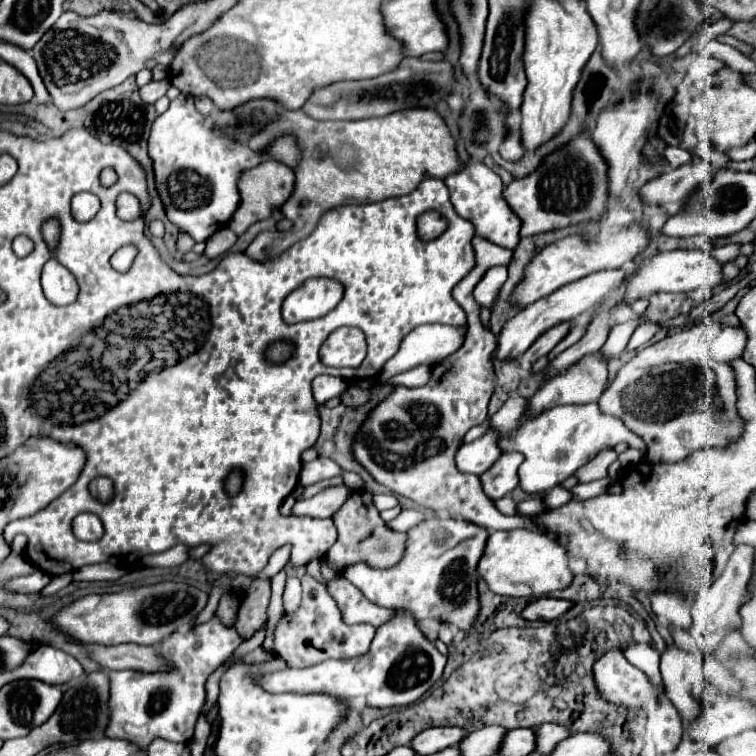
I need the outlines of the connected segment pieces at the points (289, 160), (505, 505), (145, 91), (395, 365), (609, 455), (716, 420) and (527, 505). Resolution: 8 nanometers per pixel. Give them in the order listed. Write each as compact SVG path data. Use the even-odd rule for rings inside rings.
M180 94L172 100L170 108L160 114L150 132L148 152L154 160L156 188L162 196L168 218L182 230L186 230L194 242L206 242L214 234L216 224L226 226L240 206L238 180L240 176L266 162L276 160L286 166L298 166L302 150L296 136L276 136L264 150L254 152L240 140L226 138L216 132L214 126L204 124L204 116L194 108L194 98Z
M504 496L500 500L496 500L496 506L502 514L506 516L518 516L518 510L516 510L516 502L512 500L512 496Z
M162 78L162 80L152 80L150 84L146 84L144 88L140 88L140 94L142 94L142 100L144 102L156 102L158 98L162 98L170 88L170 78Z
M422 324L422 326L416 326L400 344L400 350L396 352L396 356L392 356L382 374L380 374L380 380L386 382L390 380L392 376L400 374L400 372L406 372L406 370L412 370L416 366L436 366L440 364L444 358L452 356L456 350L460 350L460 346L464 344L466 340L466 332L468 332L468 326L448 326L448 324Z
M602 450L602 454L598 454L596 458L592 458L586 466L582 466L582 470L578 470L578 480L580 482L592 482L592 480L600 480L608 476L608 468L610 464L616 460L614 450Z
M706 318L704 322L692 328L676 332L644 348L628 364L620 368L616 380L600 396L598 400L600 410L604 414L622 418L622 422L644 440L646 450L650 452L650 462L680 462L700 448L728 448L742 436L744 420L738 416L736 410L738 396L732 366L722 366L720 362L714 362L708 356L708 352L698 352L704 350L702 338L718 334L720 328L722 328L720 322Z
M536 496L536 498L528 498L528 500L524 500L524 502L520 502L518 504L518 510L522 510L522 514L540 514L540 512L544 512L546 510L546 504L544 504L544 500L540 498L540 496Z

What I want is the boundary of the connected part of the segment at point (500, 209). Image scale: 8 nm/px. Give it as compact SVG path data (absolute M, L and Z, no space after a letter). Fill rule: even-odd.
M468 160L466 168L462 172L448 176L444 182L448 186L454 210L458 212L458 216L462 216L464 220L474 224L478 236L482 236L490 242L498 242L498 246L506 246L510 250L514 250L518 246L522 220L518 218L518 214L514 214L514 210L504 200L504 196L502 196L504 184L498 174L494 174L490 168L486 168L480 160Z

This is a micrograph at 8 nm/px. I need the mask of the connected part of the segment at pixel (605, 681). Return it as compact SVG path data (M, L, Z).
M606 652L606 656L598 660L594 664L594 678L600 694L608 702L616 702L622 706L642 706L646 710L654 710L656 706L656 688L648 682L646 674L642 674L642 670L632 666L620 652Z

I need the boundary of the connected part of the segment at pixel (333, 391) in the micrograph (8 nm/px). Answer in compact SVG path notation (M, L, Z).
M320 375L312 382L312 392L318 404L328 402L330 398L340 396L346 390L346 382L340 377L330 375Z

